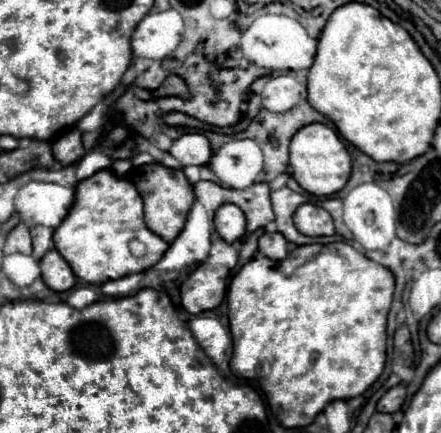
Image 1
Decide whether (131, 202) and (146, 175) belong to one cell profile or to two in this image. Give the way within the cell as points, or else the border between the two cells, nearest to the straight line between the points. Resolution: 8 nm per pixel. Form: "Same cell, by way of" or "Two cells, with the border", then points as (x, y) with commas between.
Two cells, with the border (127, 177), (140, 192), (144, 206), (144, 221), (147, 228), (169, 243)

